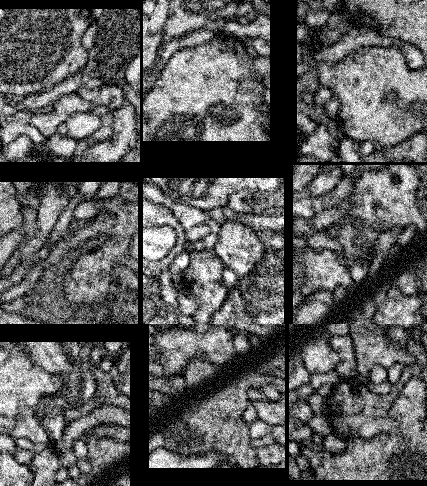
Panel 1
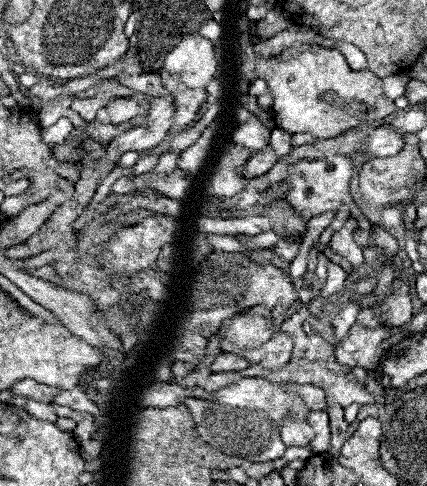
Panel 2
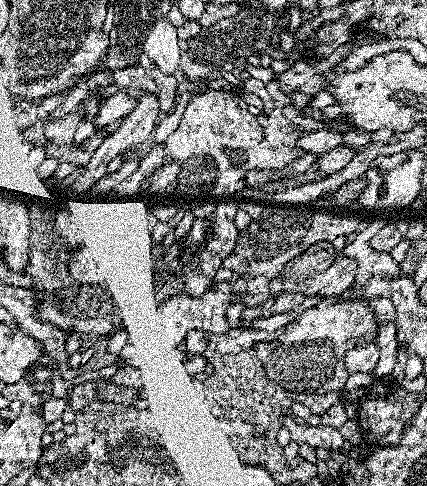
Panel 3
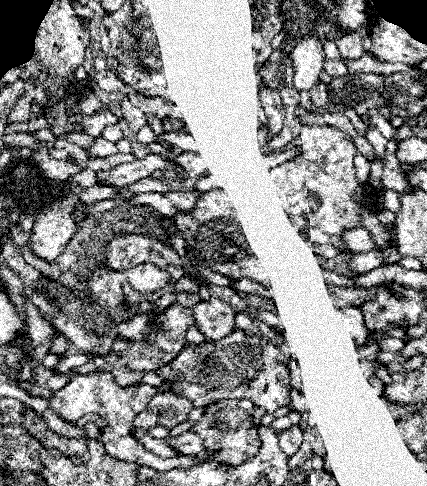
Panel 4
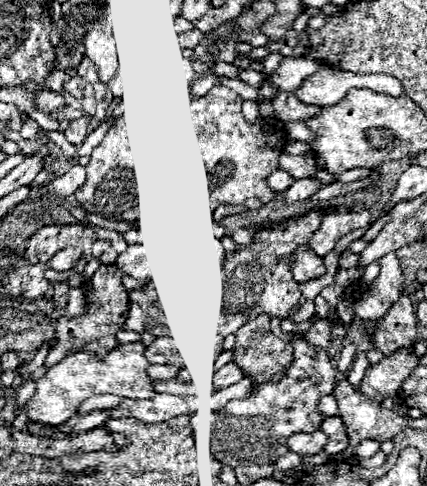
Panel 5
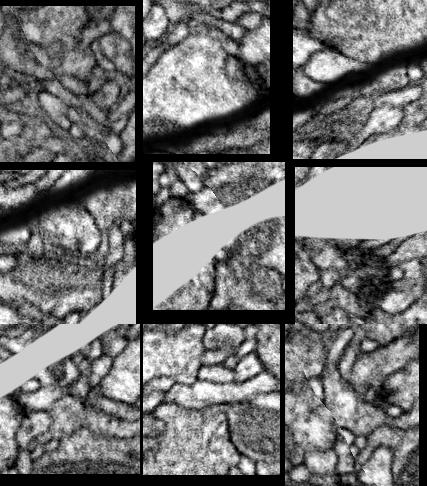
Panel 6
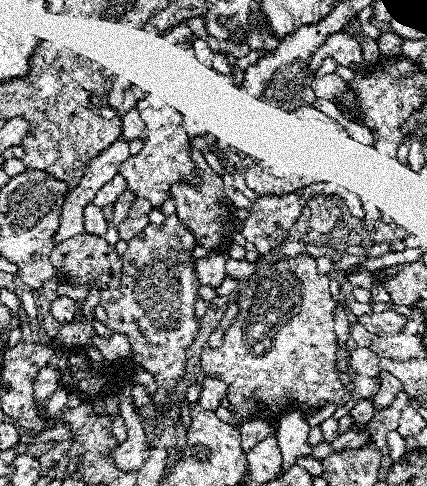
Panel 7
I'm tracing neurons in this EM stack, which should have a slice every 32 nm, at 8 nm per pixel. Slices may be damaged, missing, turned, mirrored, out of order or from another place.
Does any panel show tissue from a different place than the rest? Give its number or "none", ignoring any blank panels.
none

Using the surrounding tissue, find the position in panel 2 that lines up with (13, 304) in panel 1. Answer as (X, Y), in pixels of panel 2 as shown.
(40, 270)

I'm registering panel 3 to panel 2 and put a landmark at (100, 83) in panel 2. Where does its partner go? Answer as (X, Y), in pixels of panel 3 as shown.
(79, 91)

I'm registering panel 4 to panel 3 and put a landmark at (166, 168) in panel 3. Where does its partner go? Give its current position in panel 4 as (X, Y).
(194, 211)

